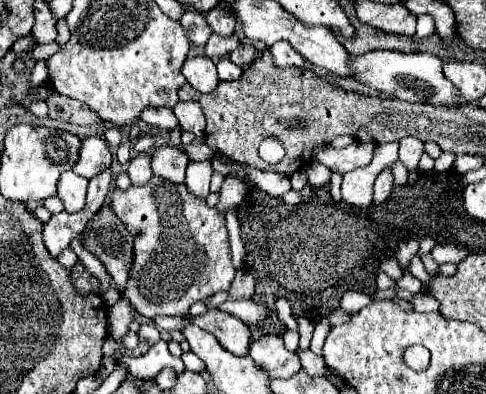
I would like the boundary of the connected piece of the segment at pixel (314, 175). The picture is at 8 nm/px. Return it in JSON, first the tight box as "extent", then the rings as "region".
{"extent":[309,161,331,187],"region":[[[313,161],[313,163],[309,165],[309,183],[311,183],[313,187],[325,185],[325,183],[329,183],[329,179],[331,179],[331,171],[329,171],[325,165],[321,165],[321,163],[317,163],[317,161]]]}

